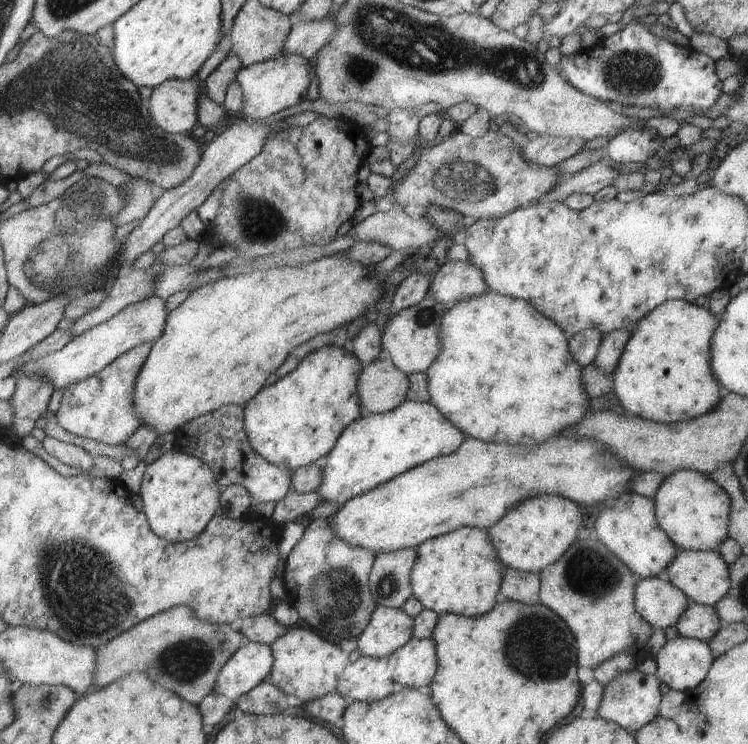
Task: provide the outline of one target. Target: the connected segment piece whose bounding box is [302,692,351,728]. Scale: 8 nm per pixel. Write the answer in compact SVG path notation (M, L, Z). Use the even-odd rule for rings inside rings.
M334 692L302 703L302 708L305 709L305 712L309 712L312 718L318 718L318 720L324 720L324 722L336 726L336 728L342 728L343 714L350 703L349 698Z

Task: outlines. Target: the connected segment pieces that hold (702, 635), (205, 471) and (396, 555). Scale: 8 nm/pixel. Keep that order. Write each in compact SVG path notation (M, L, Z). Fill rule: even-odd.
M691 601L674 627L682 636L708 642L722 624L713 606Z
M173 449L148 464L135 499L156 536L170 543L180 543L204 532L208 522L218 514L221 492L214 472L202 460Z
M414 547L401 551L378 553L369 574L371 593L378 605L383 607L401 608L412 596L410 573L416 562L417 552Z

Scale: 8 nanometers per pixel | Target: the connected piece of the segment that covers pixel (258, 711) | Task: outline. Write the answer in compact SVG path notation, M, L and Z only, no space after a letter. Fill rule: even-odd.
M264 680L252 690L238 697L236 704L239 714L249 715L278 715L289 713L290 706L286 701L287 695L270 680Z

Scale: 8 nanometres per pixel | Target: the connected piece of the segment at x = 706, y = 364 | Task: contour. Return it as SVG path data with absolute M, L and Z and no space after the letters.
M680 299L660 304L638 321L614 372L613 393L618 396L623 411L632 412L649 421L668 424L688 422L716 410L724 392L723 387L716 382L710 366L712 336L718 324L719 321L710 310Z

